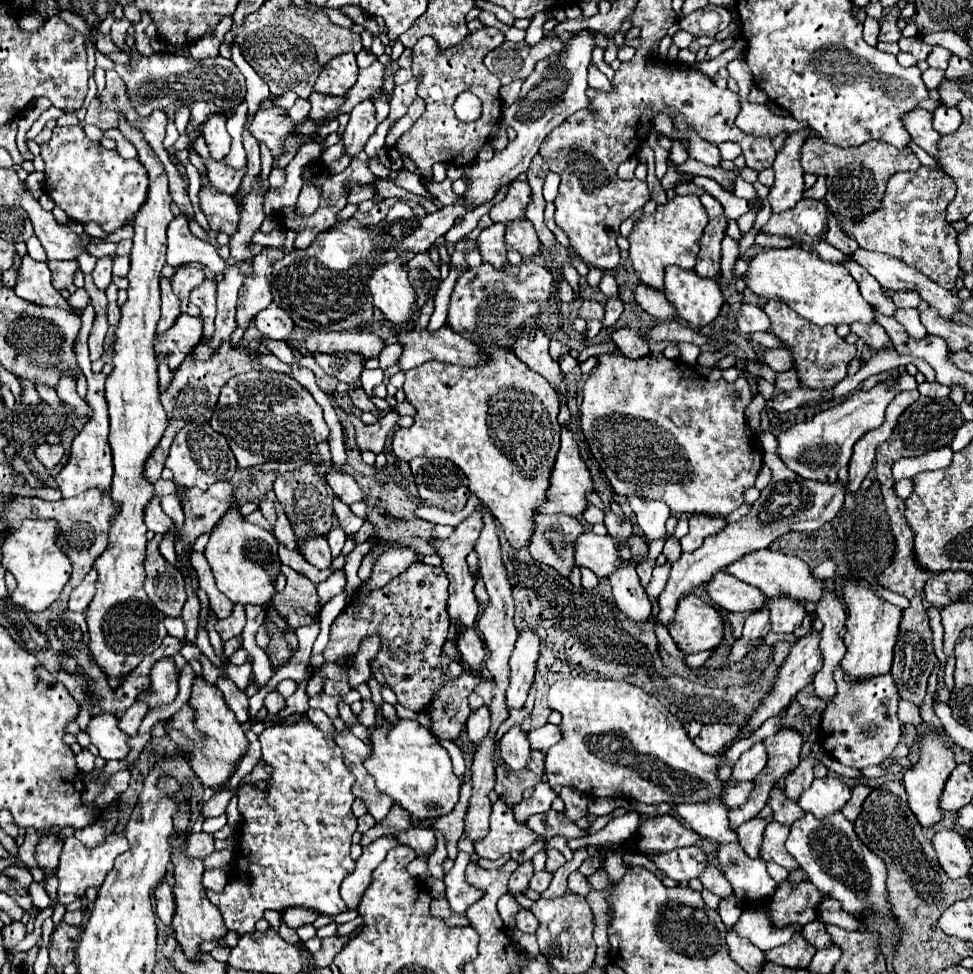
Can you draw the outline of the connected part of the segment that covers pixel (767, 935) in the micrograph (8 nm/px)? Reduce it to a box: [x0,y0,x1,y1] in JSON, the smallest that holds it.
[731,902,801,952]

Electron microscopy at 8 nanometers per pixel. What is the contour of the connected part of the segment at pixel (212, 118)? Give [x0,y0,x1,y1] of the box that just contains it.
[203,112,231,160]

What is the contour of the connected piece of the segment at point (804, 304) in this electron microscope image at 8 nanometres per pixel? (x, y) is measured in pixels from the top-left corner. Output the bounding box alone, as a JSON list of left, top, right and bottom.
[747,246,875,326]

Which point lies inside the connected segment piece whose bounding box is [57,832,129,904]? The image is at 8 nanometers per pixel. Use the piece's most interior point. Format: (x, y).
(79, 867)

